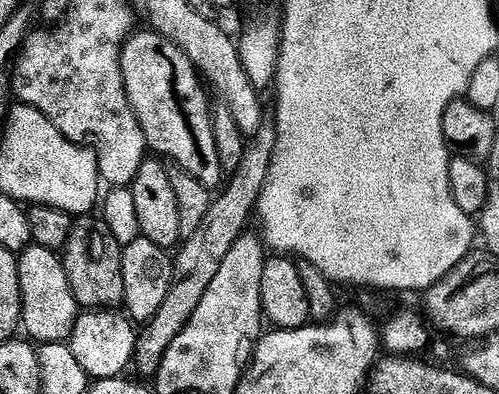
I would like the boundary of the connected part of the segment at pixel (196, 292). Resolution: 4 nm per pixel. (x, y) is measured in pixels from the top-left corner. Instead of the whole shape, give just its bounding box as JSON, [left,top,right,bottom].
[132,139,275,377]

